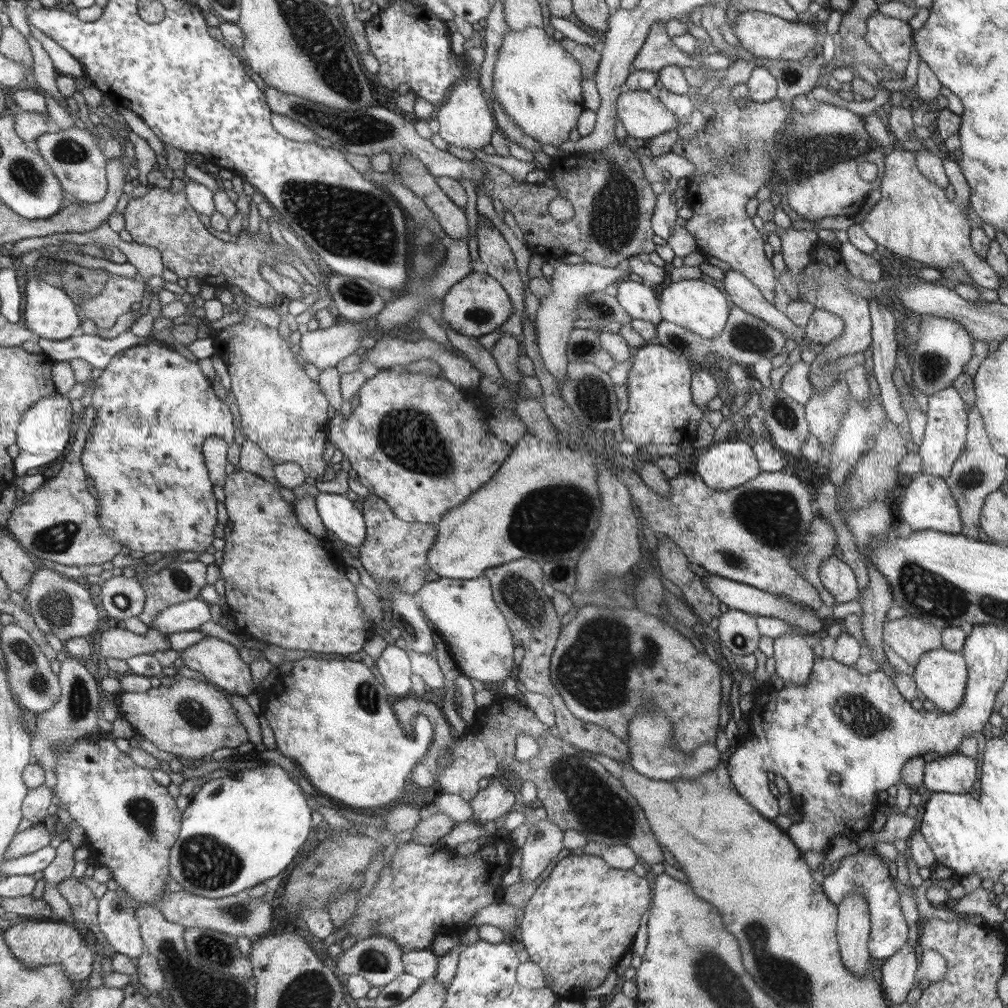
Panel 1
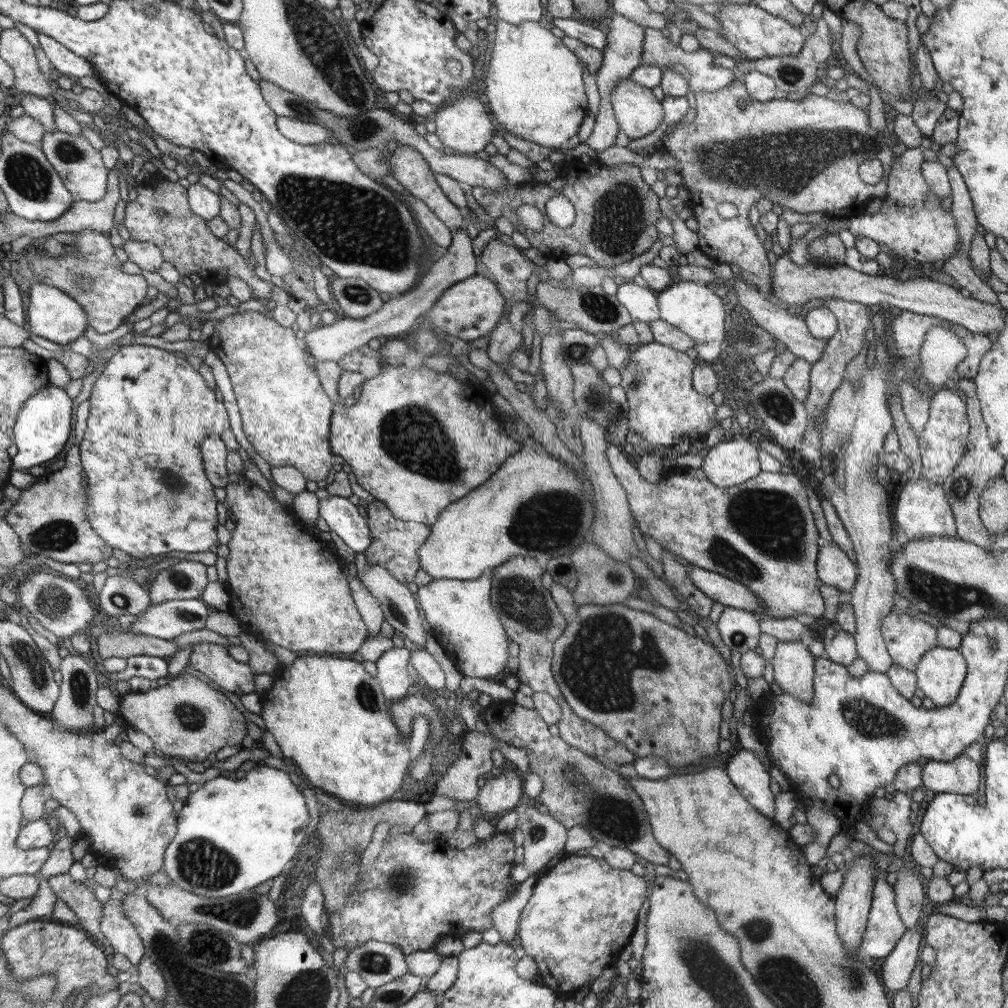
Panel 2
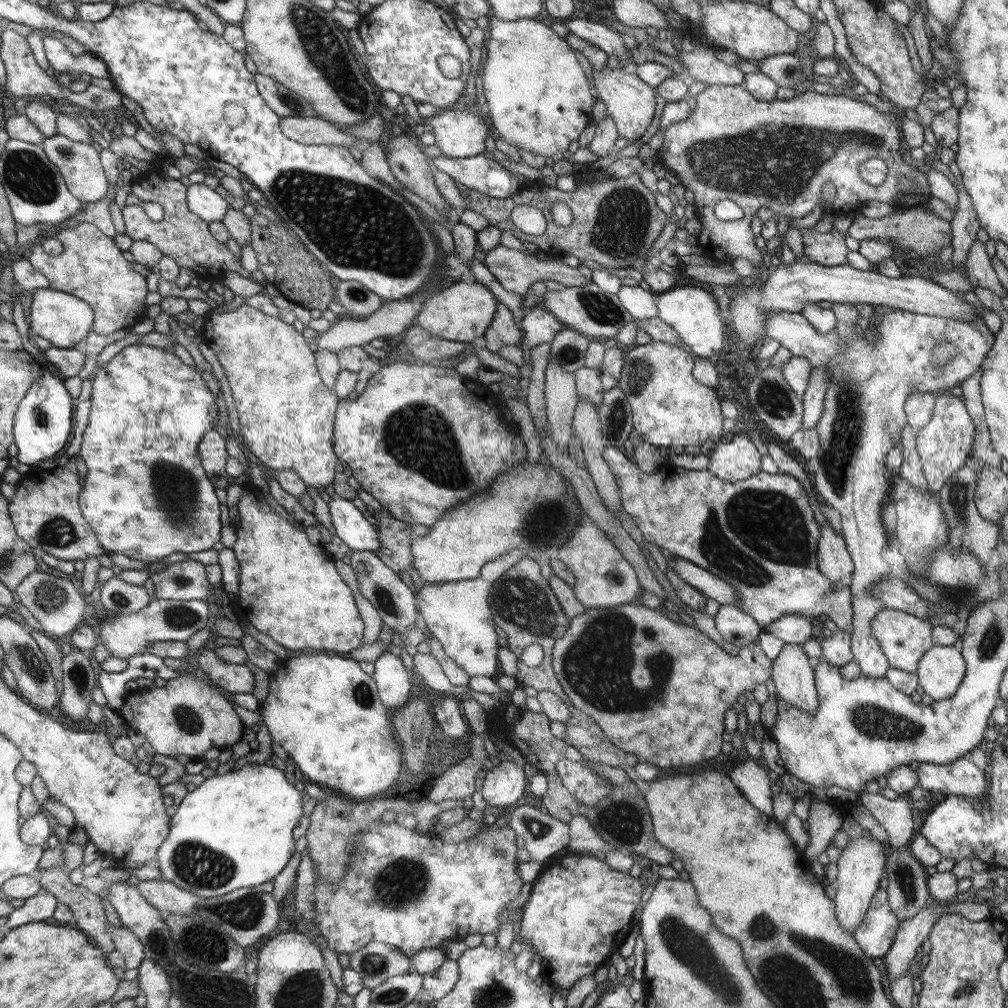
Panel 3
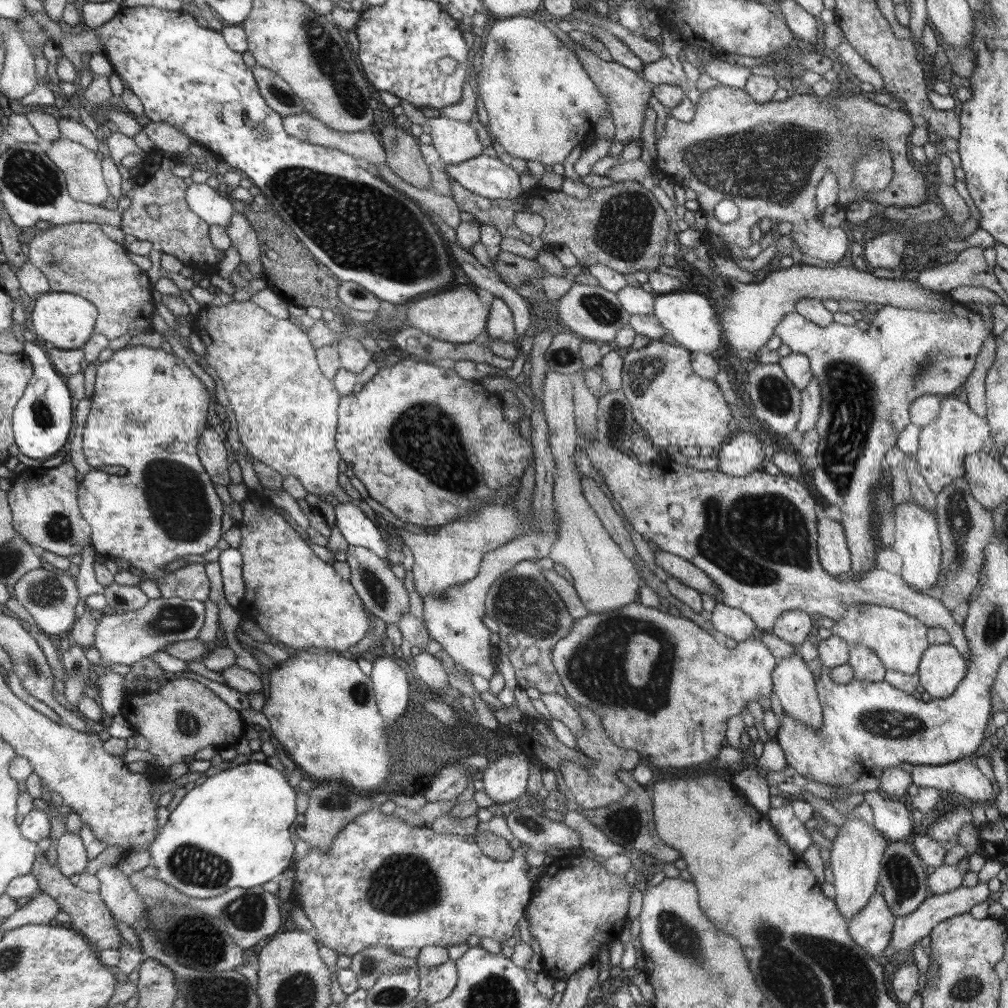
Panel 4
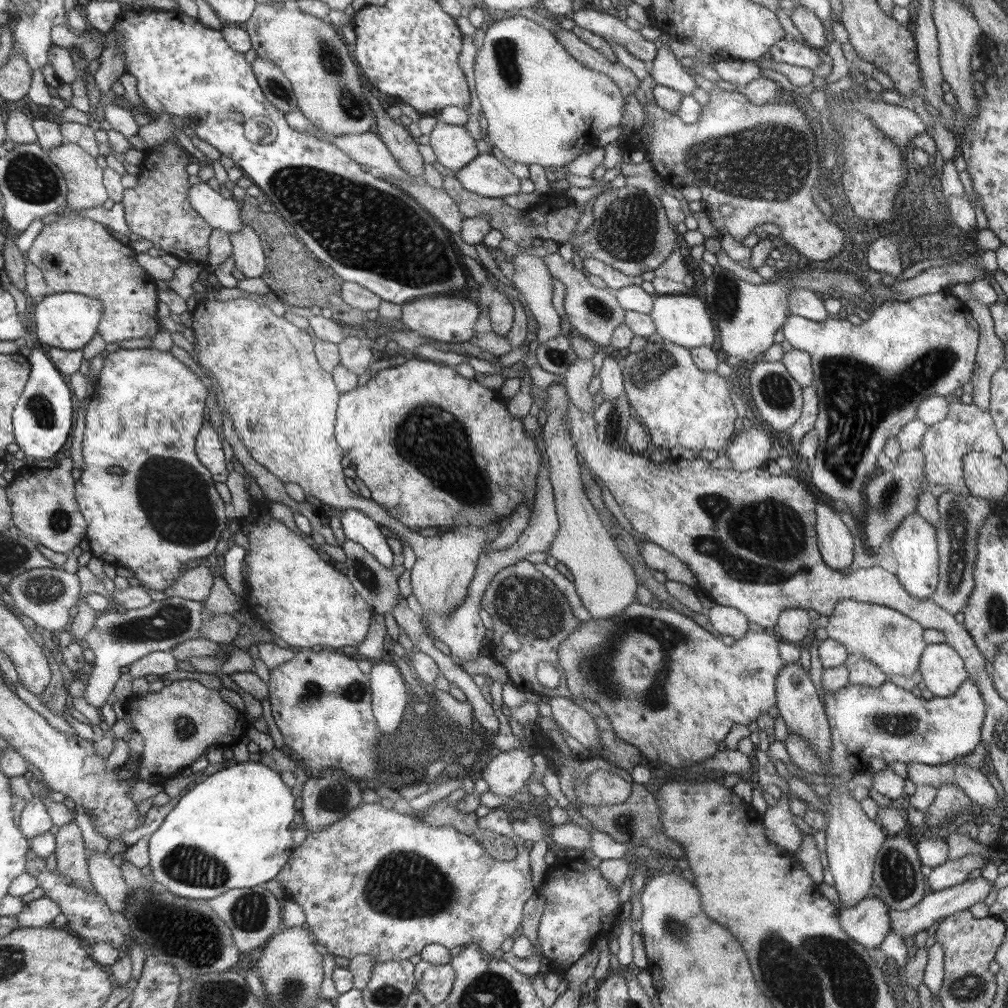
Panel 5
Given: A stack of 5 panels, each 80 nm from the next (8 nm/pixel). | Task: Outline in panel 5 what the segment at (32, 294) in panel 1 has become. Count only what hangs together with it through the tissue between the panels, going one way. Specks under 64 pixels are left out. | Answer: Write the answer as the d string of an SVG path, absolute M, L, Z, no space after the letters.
M76 292L51 293L36 305L34 322L40 342L61 350L81 350L96 337L104 306L96 298Z

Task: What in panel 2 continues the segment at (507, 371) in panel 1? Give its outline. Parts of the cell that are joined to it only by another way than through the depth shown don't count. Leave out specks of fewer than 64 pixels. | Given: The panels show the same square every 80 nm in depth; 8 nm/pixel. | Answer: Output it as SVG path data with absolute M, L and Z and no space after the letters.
M507 312L500 318L495 329L487 334L489 337L485 352L488 358L498 367L511 366L509 355L519 348L522 337L507 323Z

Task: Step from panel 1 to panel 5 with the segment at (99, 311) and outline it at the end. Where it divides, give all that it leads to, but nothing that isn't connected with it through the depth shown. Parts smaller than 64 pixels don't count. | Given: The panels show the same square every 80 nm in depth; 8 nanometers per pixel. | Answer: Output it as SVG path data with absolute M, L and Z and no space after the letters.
M83 217L73 219L59 219L50 225L45 225L44 230L37 236L29 252L26 253L29 261L43 271L47 284L53 293L76 292L96 298L104 306L102 321L98 333L107 342L131 341L138 338L151 339L159 332L159 284L137 260L137 254L130 245L114 237L105 226L93 219Z

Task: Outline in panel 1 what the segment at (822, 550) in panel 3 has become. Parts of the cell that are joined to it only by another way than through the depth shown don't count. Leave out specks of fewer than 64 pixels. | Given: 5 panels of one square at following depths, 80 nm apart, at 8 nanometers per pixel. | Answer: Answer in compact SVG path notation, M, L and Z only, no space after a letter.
M834 554L823 560L817 574L825 590L833 597L835 605L855 601L857 598L858 589L853 571Z

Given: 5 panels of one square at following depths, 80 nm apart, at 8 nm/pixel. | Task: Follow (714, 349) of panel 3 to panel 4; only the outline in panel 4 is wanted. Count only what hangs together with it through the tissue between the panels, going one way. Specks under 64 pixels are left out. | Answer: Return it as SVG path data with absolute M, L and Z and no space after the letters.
M675 291L672 293L655 295L653 316L660 322L666 334L669 334L681 347L693 352L710 354L719 346L721 323L716 315L712 303L696 292Z

